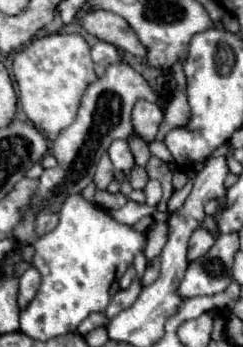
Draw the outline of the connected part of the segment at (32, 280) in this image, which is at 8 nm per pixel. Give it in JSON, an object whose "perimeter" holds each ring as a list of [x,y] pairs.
{"perimeter":[[[29,267],[21,275],[21,279],[19,279],[19,295],[17,295],[17,303],[19,303],[21,311],[35,297],[35,291],[39,289],[39,283],[41,283],[41,275],[39,275],[39,271],[35,267]]]}

